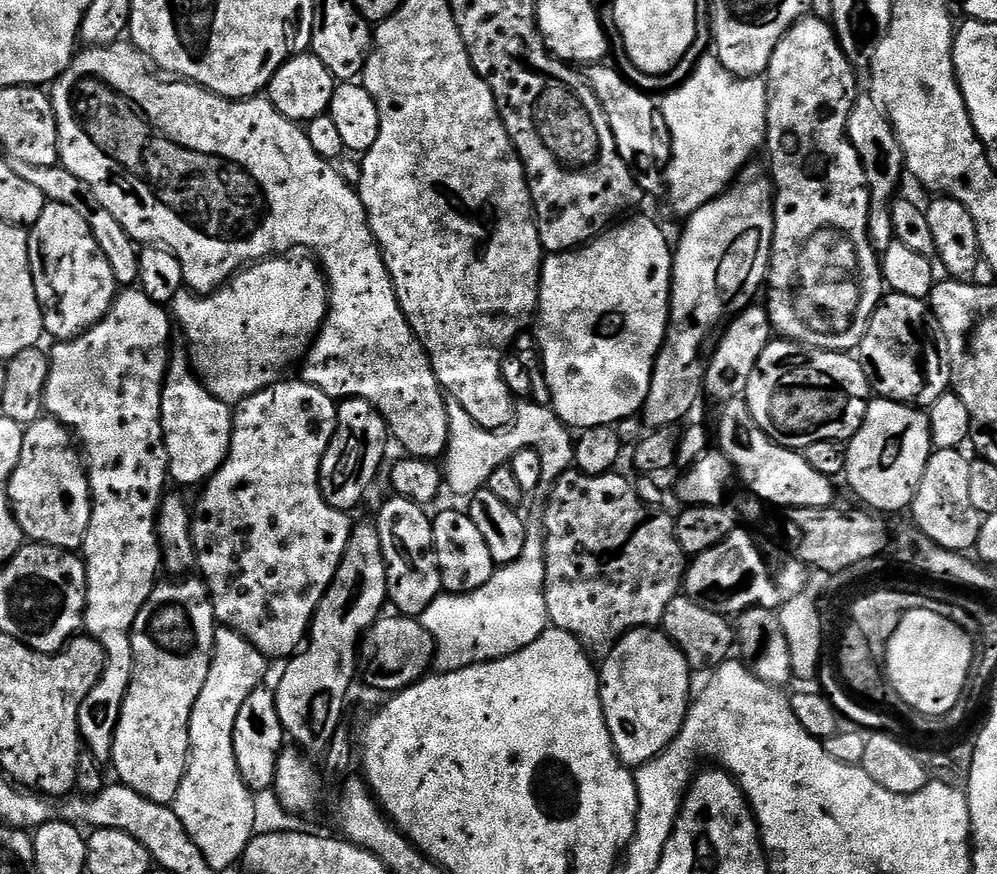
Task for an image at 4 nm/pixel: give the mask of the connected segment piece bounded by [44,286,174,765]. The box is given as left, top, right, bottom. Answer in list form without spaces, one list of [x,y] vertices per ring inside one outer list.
[[[132,286],[127,290],[121,291],[112,304],[112,309],[104,315],[104,319],[99,324],[76,336],[73,340],[61,340],[53,343],[50,348],[50,378],[46,384],[46,394],[44,395],[44,407],[49,417],[55,418],[73,433],[82,449],[83,459],[86,461],[88,469],[88,484],[92,487],[92,517],[87,534],[84,535],[82,545],[82,559],[88,569],[88,604],[84,607],[84,626],[83,631],[92,639],[97,640],[106,654],[106,662],[94,690],[86,694],[82,706],[78,710],[78,726],[80,727],[80,738],[86,750],[98,758],[98,762],[107,765],[112,758],[114,750],[114,734],[118,730],[118,718],[122,714],[122,702],[126,702],[128,687],[134,674],[134,650],[132,649],[132,627],[138,618],[138,610],[150,598],[152,589],[158,583],[160,568],[162,572],[162,545],[158,531],[158,517],[160,506],[166,499],[164,487],[170,484],[168,474],[168,455],[166,454],[166,442],[164,441],[164,431],[162,430],[162,390],[164,389],[164,379],[168,376],[168,361],[170,359],[170,347],[168,343],[172,340],[172,328],[174,320],[170,315],[169,309],[165,305],[154,302],[139,287]]]

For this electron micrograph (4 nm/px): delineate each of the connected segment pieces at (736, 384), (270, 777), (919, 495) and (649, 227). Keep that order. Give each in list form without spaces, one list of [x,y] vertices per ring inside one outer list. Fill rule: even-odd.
[[[758,304],[749,305],[743,311],[737,313],[727,323],[723,332],[709,357],[708,368],[704,373],[705,395],[707,397],[709,395],[712,399],[718,401],[718,404],[728,403],[729,400],[735,400],[744,394],[758,358],[762,356],[763,350],[774,336],[768,311],[761,305],[758,307]]]
[[[268,686],[256,688],[254,694],[242,702],[238,722],[234,722],[234,758],[238,758],[238,770],[253,793],[261,794],[275,785],[278,758],[285,747],[286,733],[278,718],[276,693]]]
[[[951,448],[950,450],[935,449],[928,458],[928,465],[922,474],[922,482],[916,488],[916,497],[912,499],[912,507],[910,515],[913,516],[915,527],[920,529],[922,534],[926,534],[926,538],[930,538],[938,546],[942,546],[951,552],[967,553],[969,550],[975,549],[978,542],[978,530],[980,529],[981,514],[978,510],[974,510],[974,506],[970,503],[970,466],[972,460],[964,457],[965,453],[959,448]]]
[[[644,216],[627,220],[620,222],[625,224],[609,227],[579,248],[549,255],[540,269],[540,303],[534,329],[544,359],[542,371],[552,395],[552,411],[572,430],[616,426],[619,420],[628,420],[643,409],[656,355],[668,332],[673,245],[670,240],[668,244],[663,230],[654,221]]]

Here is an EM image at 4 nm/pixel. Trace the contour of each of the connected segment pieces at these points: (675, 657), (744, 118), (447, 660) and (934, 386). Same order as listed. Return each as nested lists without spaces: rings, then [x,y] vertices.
[[[636,628],[624,633],[611,645],[608,654],[604,668],[602,664],[599,669],[606,726],[621,762],[639,766],[666,751],[669,742],[680,733],[693,695],[693,673],[675,642],[656,628]]]
[[[714,54],[705,55],[702,66],[693,67],[691,71],[685,84],[677,83],[671,89],[672,104],[664,99],[658,104],[658,111],[664,117],[672,139],[666,197],[680,218],[692,216],[694,210],[706,206],[706,202],[732,187],[755,157],[752,155],[759,148],[761,151],[768,139],[767,79],[730,74]]]
[[[539,515],[528,516],[526,520],[528,533],[526,546],[522,546],[522,554],[514,558],[514,562],[497,567],[486,586],[478,586],[473,592],[459,594],[442,594],[426,606],[426,610],[418,617],[424,629],[436,647],[434,668],[436,672],[453,672],[469,668],[471,664],[485,664],[488,660],[501,660],[504,656],[514,654],[530,642],[534,642],[544,629],[549,627],[544,583],[546,582],[546,562],[544,561],[544,522]]]
[[[892,292],[885,295],[870,318],[870,326],[862,338],[858,349],[858,359],[868,376],[868,383],[877,397],[893,400],[899,404],[927,406],[938,402],[942,394],[952,388],[952,363],[942,326],[932,313],[931,307],[918,298]]]

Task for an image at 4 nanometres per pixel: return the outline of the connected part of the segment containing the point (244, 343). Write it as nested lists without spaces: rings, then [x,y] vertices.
[[[280,254],[275,258],[269,258],[253,263],[251,266],[245,267],[236,273],[228,283],[223,284],[221,288],[217,288],[211,294],[197,294],[191,290],[182,290],[176,295],[170,305],[171,315],[174,317],[175,323],[184,327],[184,332],[188,335],[188,348],[190,353],[190,364],[194,369],[195,375],[201,384],[206,386],[206,390],[210,390],[210,394],[217,396],[222,402],[236,406],[240,401],[250,398],[254,394],[258,394],[262,390],[271,388],[285,375],[284,372],[292,363],[299,361],[301,357],[307,353],[312,346],[312,341],[320,335],[320,328],[325,324],[330,311],[330,285],[327,275],[319,263],[315,259],[299,260],[296,254]]]

